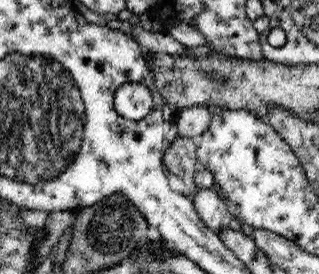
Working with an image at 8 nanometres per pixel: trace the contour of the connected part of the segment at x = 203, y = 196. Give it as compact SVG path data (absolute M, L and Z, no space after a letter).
M214 186L197 189L191 198L201 221L210 230L219 234L229 227L233 211L228 209L227 200L217 194Z

